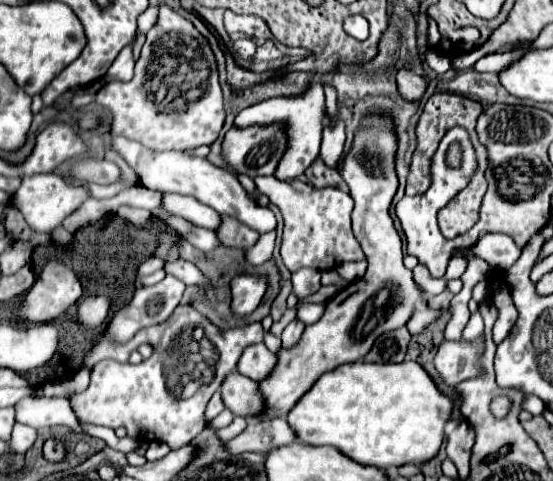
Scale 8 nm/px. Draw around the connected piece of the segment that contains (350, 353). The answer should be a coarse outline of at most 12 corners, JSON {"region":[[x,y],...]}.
{"region":[[389,120],[355,132],[341,176],[369,266],[259,384],[285,416],[325,372],[361,360],[425,296],[389,216]]}

